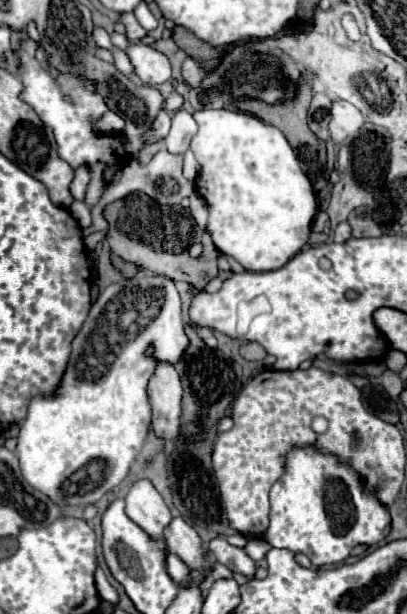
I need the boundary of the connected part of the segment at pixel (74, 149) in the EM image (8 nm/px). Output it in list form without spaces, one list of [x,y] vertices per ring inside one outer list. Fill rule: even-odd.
[[[33,38],[19,42],[19,50],[17,50],[19,76],[25,86],[21,92],[21,100],[25,100],[37,112],[37,116],[41,116],[43,124],[53,130],[59,158],[69,162],[73,170],[77,170],[79,166],[85,166],[89,170],[91,180],[87,184],[85,204],[95,206],[107,186],[107,180],[103,178],[105,168],[123,166],[129,158],[125,150],[127,138],[123,134],[99,134],[93,130],[93,122],[109,110],[109,106],[105,104],[105,98],[97,94],[95,82],[87,80],[81,74],[59,72],[57,68],[51,68],[51,66],[45,70],[35,56],[39,48],[41,48],[41,42],[35,42]],[[65,96],[69,96],[69,100],[65,100]]]

